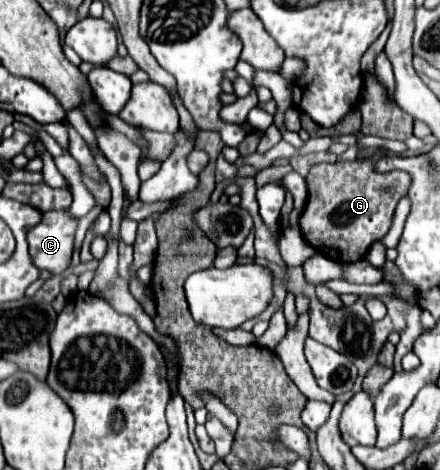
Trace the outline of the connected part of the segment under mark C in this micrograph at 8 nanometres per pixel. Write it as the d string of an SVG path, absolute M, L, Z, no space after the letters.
M60 209L60 211L48 211L42 213L42 221L28 231L28 251L32 257L32 263L38 269L48 269L54 275L62 273L72 257L72 247L74 247L74 235L78 229L78 219L70 215L70 209Z

